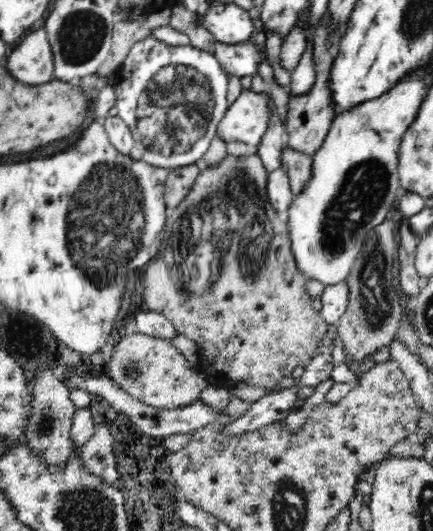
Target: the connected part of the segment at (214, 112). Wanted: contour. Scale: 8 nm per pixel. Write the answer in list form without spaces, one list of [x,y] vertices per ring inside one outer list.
[[[156,37],[136,42],[115,73],[118,117],[132,131],[135,146],[131,157],[168,171],[195,165],[211,145],[218,124],[227,112],[228,77],[216,56],[188,46],[168,44]]]

